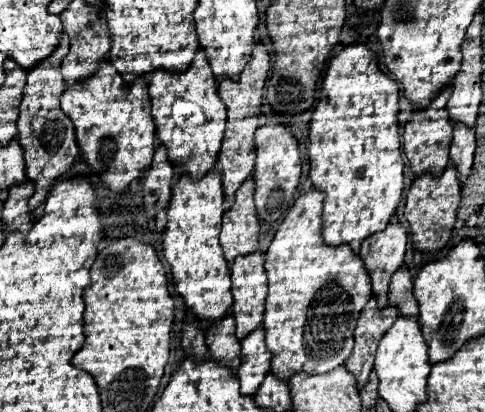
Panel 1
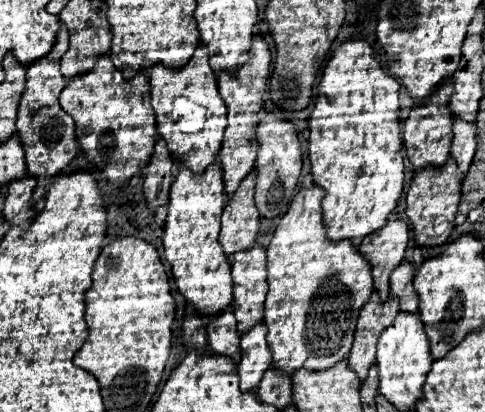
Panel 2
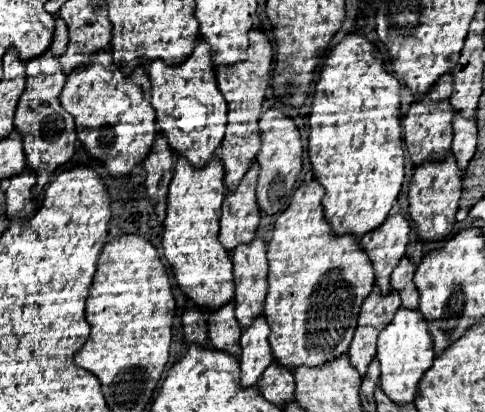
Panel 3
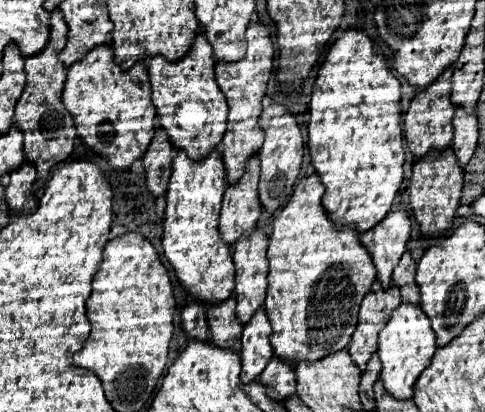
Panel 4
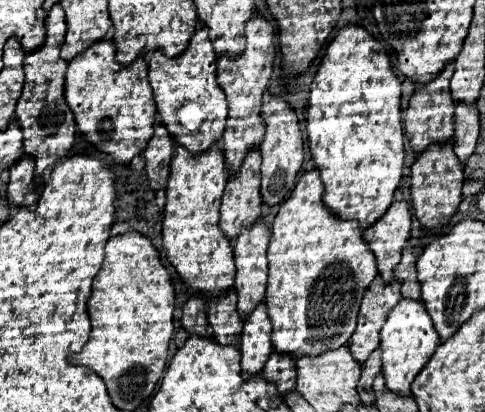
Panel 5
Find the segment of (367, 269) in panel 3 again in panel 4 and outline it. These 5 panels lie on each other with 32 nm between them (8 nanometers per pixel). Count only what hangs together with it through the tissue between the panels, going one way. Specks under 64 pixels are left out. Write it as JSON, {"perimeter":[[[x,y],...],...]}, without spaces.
{"perimeter":[[[318,174],[304,176],[294,188],[290,200],[278,210],[278,216],[274,218],[274,232],[270,236],[268,246],[270,272],[264,306],[268,320],[272,324],[270,344],[276,356],[286,358],[292,364],[300,360],[312,362],[318,360],[320,356],[326,356],[328,352],[346,348],[358,322],[360,302],[370,290],[372,282],[376,280],[376,268],[368,248],[360,242],[360,232],[356,232],[354,224],[344,224],[336,228],[336,224],[330,220],[328,212],[320,202],[322,194],[324,186],[320,182],[320,176]]]}

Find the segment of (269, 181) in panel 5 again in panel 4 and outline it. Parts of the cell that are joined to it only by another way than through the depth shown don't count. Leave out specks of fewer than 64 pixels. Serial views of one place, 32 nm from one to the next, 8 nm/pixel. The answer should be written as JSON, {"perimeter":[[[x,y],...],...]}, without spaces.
{"perimeter":[[[270,102],[270,106],[266,106],[260,115],[260,124],[266,132],[264,136],[264,144],[258,152],[260,162],[262,162],[262,174],[260,174],[260,202],[266,210],[274,212],[276,208],[284,206],[288,202],[288,198],[294,192],[294,184],[296,178],[300,174],[300,166],[302,166],[302,156],[304,156],[304,142],[302,142],[302,134],[300,128],[296,124],[296,116],[292,112],[288,112],[282,104]]]}

